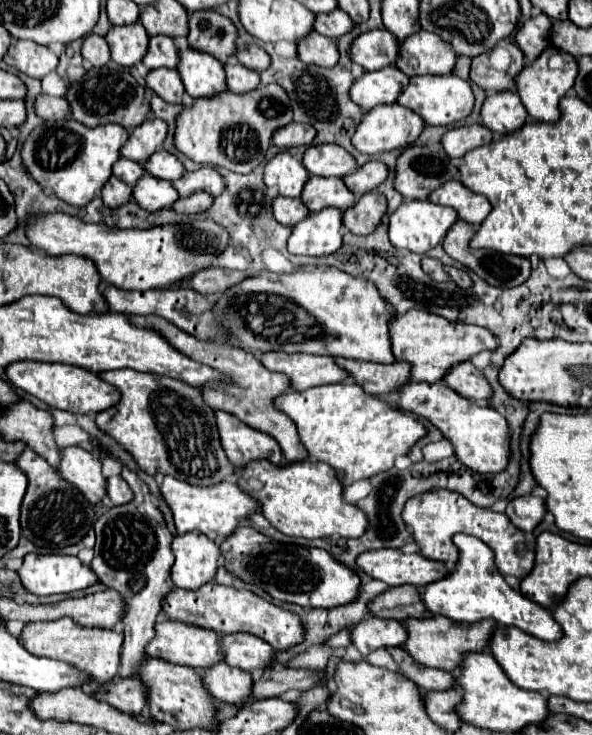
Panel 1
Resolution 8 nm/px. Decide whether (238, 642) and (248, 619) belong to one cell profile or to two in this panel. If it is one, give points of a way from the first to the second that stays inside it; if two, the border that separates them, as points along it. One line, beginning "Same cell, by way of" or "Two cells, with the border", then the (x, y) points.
Two cells, with the border (220, 636), (240, 632), (251, 633), (251, 635), (264, 639), (274, 650)

